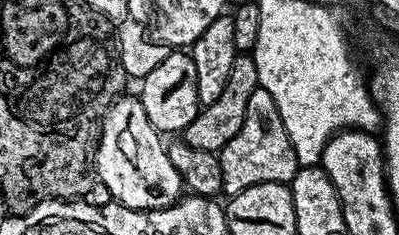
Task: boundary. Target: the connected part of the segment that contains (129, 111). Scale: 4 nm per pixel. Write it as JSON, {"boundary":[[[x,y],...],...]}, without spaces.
{"boundary":[[[123,96],[108,108],[102,122],[102,139],[98,141],[96,178],[101,185],[102,182],[106,185],[113,201],[133,210],[162,210],[183,197],[180,172],[172,168],[163,135],[148,120],[141,97]]]}

